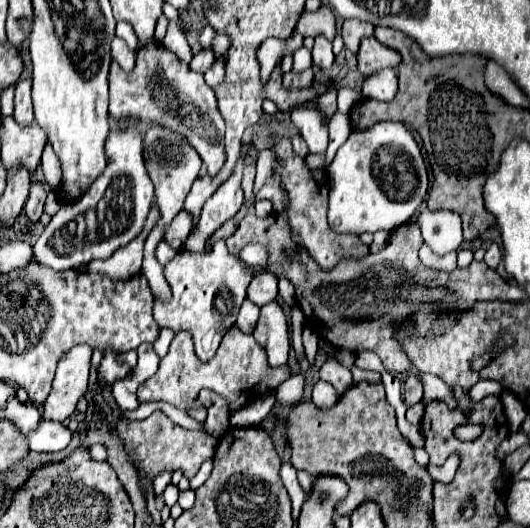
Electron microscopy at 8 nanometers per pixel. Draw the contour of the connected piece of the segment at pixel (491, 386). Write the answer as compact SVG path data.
M480 380L474 388L468 390L468 394L470 394L470 398L472 398L474 402L478 402L478 400L490 396L490 394L498 396L502 390L504 390L504 388L502 388L500 382L496 382L496 380Z

